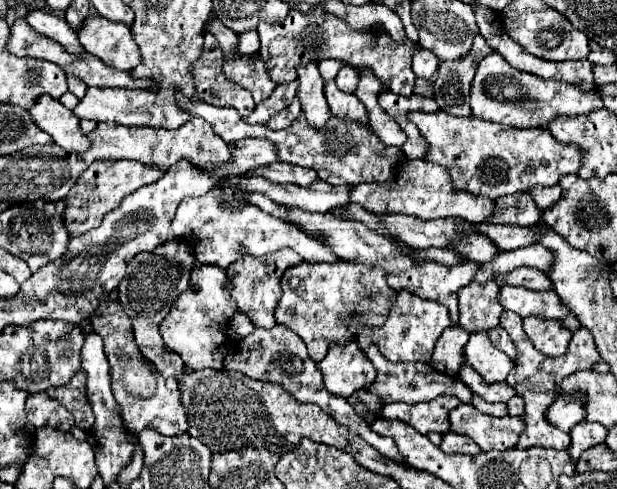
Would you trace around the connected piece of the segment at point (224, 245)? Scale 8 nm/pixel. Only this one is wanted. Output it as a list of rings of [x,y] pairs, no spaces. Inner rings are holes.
[[[213,188],[201,198],[185,198],[179,204],[173,224],[171,224],[171,230],[175,236],[201,242],[201,244],[193,244],[195,258],[201,264],[221,264],[221,268],[227,268],[231,262],[239,260],[243,254],[263,256],[269,252],[277,252],[281,248],[293,248],[305,262],[331,262],[333,264],[341,260],[339,256],[333,256],[333,252],[329,252],[329,248],[325,248],[323,242],[301,232],[299,226],[279,220],[275,216],[269,216],[253,204],[247,204],[243,210],[235,214],[225,212],[219,206],[217,196],[219,196],[219,190]],[[239,246],[245,246],[245,252],[239,250]]]

